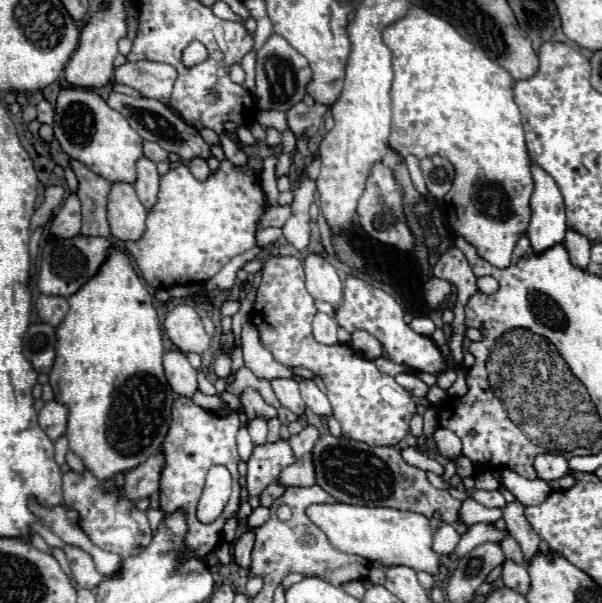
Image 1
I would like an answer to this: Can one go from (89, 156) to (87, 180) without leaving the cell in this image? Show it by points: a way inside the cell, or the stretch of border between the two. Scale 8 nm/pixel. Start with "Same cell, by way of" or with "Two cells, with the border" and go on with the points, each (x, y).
Two cells, with the border (70, 159), (78, 160), (86, 168), (90, 168), (92, 172), (102, 176), (102, 178), (105, 178), (112, 184)

